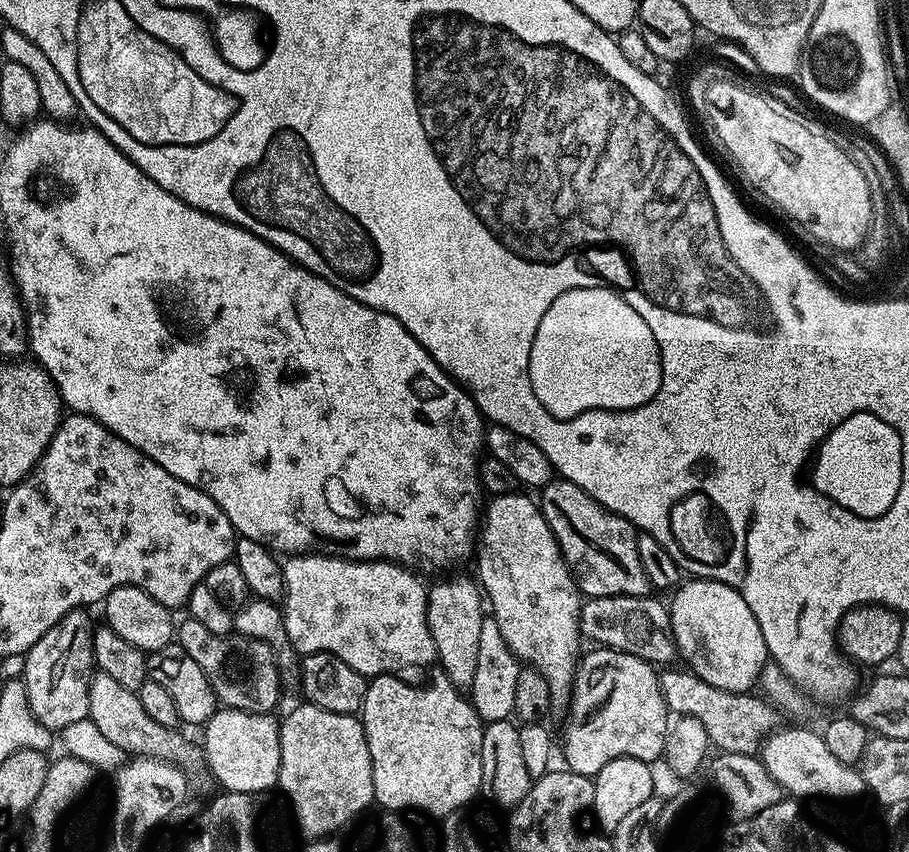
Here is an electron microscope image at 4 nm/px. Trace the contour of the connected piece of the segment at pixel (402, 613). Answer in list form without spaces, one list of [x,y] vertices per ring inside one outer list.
[[[292,554],[283,561],[282,571],[284,629],[297,654],[329,652],[366,678],[437,663],[426,618],[428,588],[413,569],[390,560]]]

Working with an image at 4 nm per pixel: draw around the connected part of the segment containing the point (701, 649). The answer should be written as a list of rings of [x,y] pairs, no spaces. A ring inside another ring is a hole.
[[[688,578],[671,593],[670,611],[672,613],[672,633],[676,639],[676,651],[679,659],[698,678],[710,682],[710,686],[718,686],[718,690],[731,692],[748,692],[757,687],[760,671],[769,663],[766,638],[762,638],[762,626],[758,626],[758,618],[746,606],[746,598],[738,594],[730,586],[717,580],[701,580]]]

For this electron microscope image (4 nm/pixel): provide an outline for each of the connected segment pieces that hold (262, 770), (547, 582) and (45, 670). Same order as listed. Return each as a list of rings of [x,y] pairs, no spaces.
[[[221,707],[203,725],[202,760],[208,763],[221,789],[264,794],[267,788],[277,787],[280,778],[280,720],[274,717],[266,712]]]
[[[520,490],[502,492],[493,495],[489,504],[487,501],[478,529],[475,575],[506,646],[518,661],[544,675],[546,682],[550,682],[552,697],[567,701],[576,681],[576,665],[582,652],[582,593],[562,558],[562,550],[539,503],[520,492],[524,493]]]
[[[77,610],[66,614],[54,627],[46,630],[38,642],[29,648],[23,657],[22,679],[26,698],[34,718],[53,734],[60,734],[64,728],[88,718],[90,690],[88,682],[94,672],[92,636],[94,623],[89,613]]]

